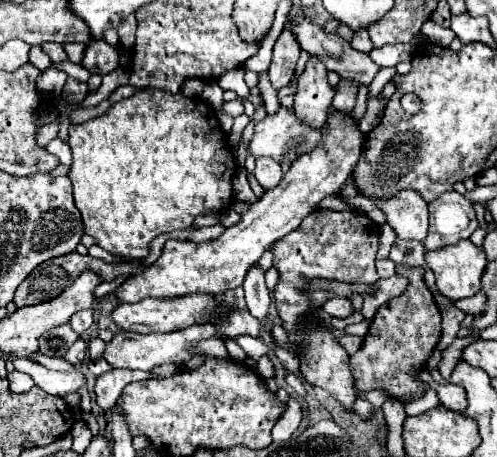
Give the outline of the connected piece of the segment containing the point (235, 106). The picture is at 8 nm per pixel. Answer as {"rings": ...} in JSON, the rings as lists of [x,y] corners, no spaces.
{"rings":[[[236,98],[236,100],[232,100],[232,102],[224,102],[224,104],[222,104],[222,112],[230,114],[232,118],[236,118],[236,116],[244,114],[244,106],[242,106],[242,100],[240,100],[240,98]]]}

